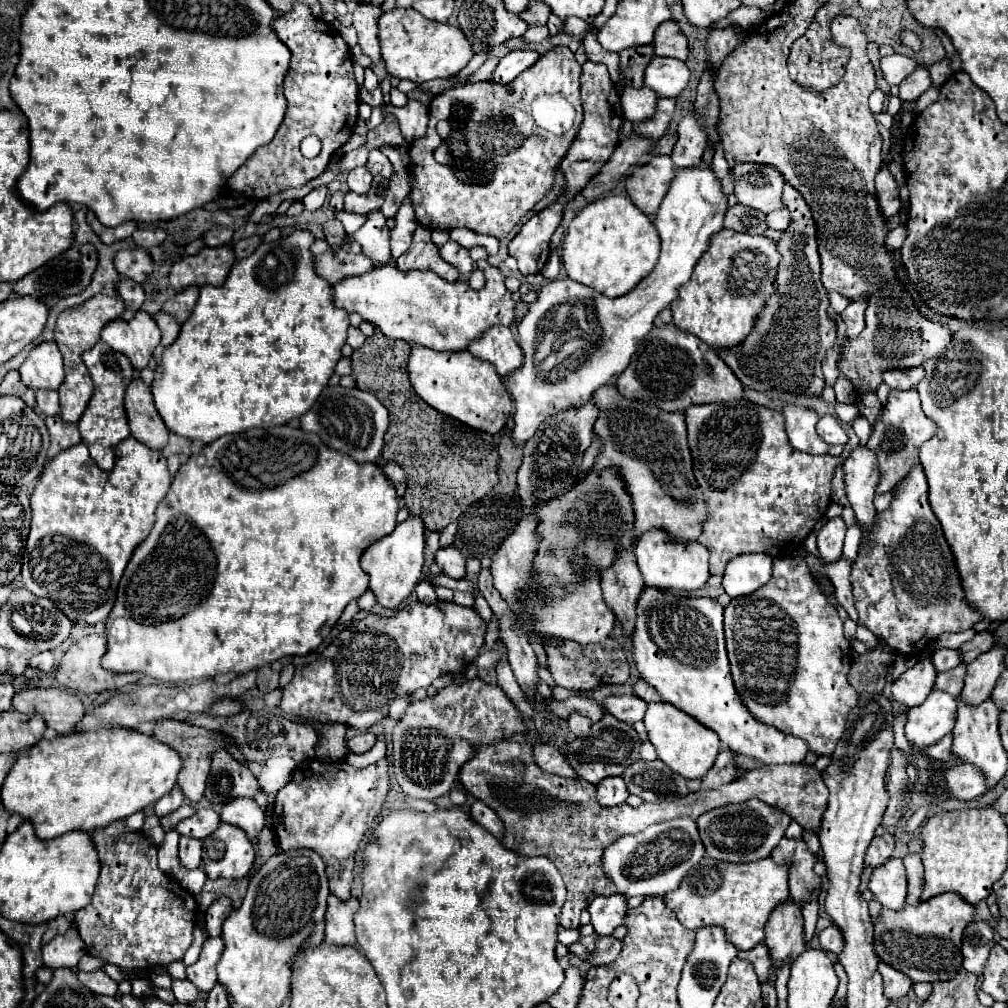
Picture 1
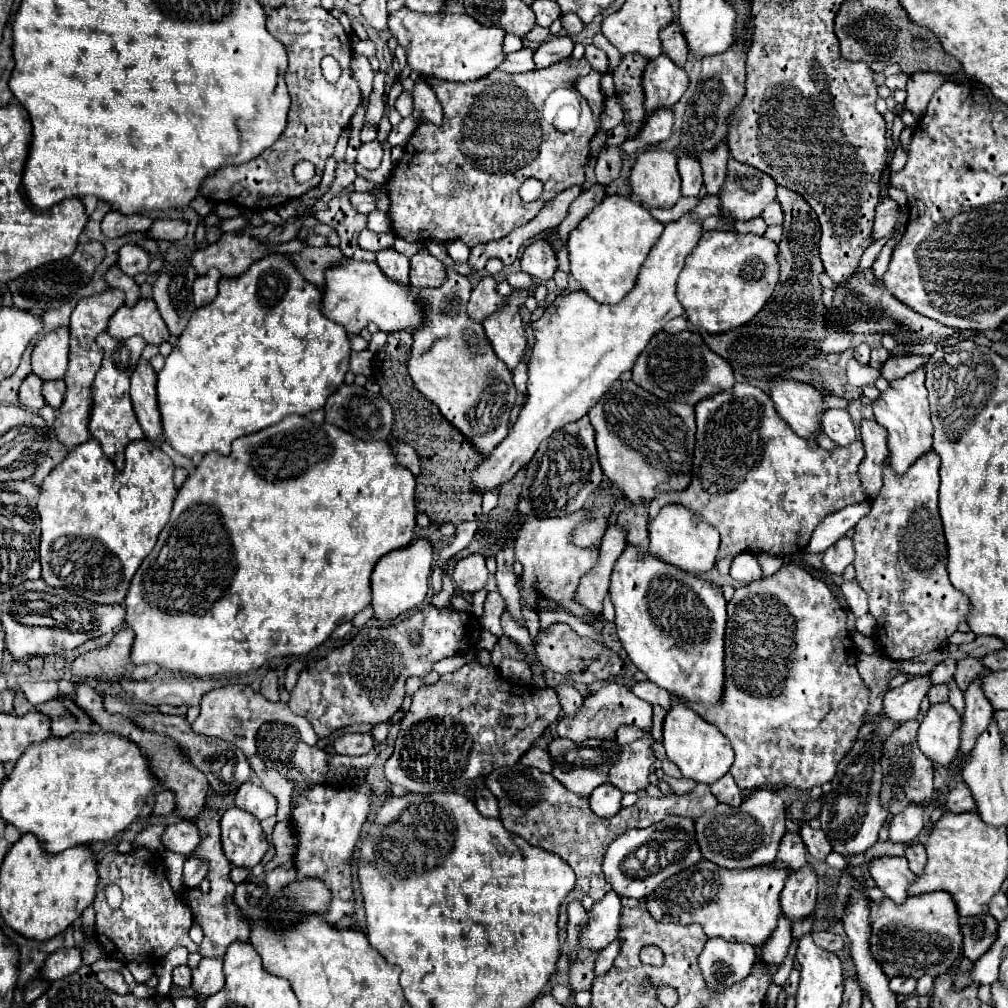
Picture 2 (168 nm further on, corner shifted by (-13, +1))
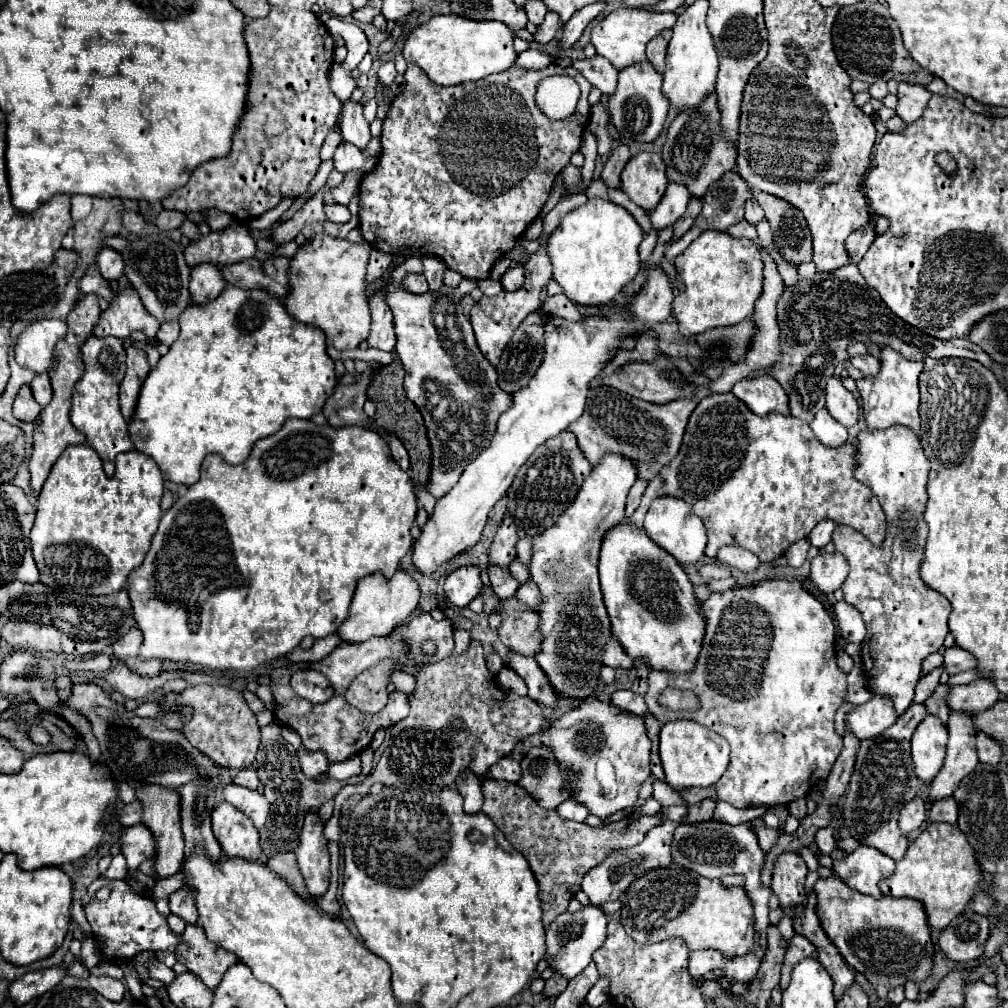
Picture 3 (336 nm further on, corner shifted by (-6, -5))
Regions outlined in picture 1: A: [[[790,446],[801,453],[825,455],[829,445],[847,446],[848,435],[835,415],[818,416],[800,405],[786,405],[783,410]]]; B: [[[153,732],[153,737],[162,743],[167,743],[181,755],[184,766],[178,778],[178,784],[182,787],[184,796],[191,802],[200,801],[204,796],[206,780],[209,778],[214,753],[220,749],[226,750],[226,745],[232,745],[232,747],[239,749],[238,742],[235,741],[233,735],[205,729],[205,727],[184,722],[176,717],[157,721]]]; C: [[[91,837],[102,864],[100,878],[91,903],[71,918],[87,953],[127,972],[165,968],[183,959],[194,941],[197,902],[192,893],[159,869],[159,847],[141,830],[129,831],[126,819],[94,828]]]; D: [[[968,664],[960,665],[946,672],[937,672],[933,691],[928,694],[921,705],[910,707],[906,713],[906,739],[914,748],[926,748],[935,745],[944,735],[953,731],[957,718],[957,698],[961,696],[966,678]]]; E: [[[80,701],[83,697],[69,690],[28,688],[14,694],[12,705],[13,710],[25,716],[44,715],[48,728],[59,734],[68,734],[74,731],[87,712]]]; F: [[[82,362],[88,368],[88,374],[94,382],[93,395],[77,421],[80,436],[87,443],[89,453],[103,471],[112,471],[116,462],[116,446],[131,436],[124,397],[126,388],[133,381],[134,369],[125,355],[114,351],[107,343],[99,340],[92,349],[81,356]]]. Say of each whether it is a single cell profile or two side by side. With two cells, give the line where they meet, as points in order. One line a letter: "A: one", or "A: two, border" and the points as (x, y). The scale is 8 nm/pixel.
A: two, border (819, 418), (815, 425), (816, 432), (828, 445)
B: one
C: one
D: two, border (933, 690), (945, 690), (956, 698)
E: one
F: one

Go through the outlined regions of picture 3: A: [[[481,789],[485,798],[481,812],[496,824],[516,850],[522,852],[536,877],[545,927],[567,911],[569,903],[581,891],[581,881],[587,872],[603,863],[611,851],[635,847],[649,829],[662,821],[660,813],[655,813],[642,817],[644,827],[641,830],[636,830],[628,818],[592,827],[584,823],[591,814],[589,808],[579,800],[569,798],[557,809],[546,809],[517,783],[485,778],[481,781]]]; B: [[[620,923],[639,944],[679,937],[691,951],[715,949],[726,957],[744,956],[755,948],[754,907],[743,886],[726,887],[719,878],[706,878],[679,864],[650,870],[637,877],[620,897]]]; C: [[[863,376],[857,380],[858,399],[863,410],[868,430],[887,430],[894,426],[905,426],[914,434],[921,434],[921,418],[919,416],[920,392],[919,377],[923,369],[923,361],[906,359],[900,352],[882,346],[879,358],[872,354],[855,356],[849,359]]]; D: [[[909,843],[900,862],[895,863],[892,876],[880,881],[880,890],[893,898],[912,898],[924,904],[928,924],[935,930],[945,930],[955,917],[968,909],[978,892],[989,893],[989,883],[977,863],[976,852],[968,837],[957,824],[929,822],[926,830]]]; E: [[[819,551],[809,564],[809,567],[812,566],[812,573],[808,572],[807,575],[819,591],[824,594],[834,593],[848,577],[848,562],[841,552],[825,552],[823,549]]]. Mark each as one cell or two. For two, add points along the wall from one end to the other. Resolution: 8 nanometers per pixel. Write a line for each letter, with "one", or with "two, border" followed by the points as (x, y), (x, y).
A: two, border (557, 809), (556, 812), (562, 818), (574, 819), (583, 823)
B: one
C: two, border (879, 358), (879, 371), (875, 375), (865, 377)
D: one
E: one

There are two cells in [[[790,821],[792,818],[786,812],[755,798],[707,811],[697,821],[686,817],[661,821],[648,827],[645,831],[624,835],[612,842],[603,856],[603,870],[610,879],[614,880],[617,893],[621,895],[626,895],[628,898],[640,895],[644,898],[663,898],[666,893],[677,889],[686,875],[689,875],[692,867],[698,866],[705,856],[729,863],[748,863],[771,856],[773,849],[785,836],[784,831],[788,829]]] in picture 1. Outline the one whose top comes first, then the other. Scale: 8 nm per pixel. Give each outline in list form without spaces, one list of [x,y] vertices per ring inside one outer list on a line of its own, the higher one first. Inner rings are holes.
[[[748,799],[746,802],[718,807],[698,818],[698,830],[705,843],[707,856],[729,863],[748,863],[771,856],[790,825],[790,815],[778,807]]]
[[[683,817],[661,821],[645,831],[624,835],[605,850],[603,870],[614,880],[617,893],[632,896],[664,897],[682,883],[692,867],[707,856],[697,821]]]

